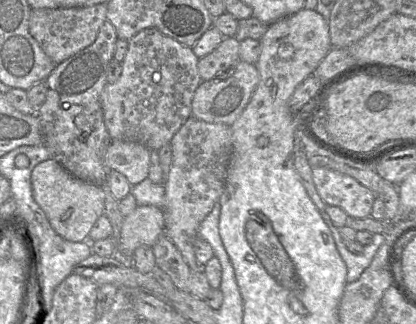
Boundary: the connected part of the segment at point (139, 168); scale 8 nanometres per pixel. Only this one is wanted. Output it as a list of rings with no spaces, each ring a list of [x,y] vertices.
[[[111,140],[104,154],[104,164],[109,171],[123,174],[134,186],[148,178],[150,149],[137,142]]]

